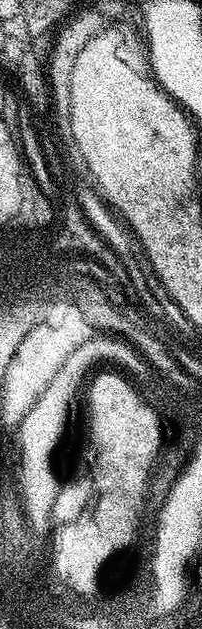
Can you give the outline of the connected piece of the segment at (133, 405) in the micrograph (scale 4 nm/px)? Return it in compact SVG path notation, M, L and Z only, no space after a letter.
M123 374L104 375L104 379L96 379L96 387L92 387L92 447L96 447L96 484L100 487L100 503L96 503L96 511L92 511L88 519L80 519L80 523L66 528L60 534L58 545L61 572L69 582L82 588L88 587L88 582L100 572L105 561L116 559L122 549L137 540L140 510L146 507L148 485L152 482L152 472L162 454L161 416L151 402L147 398L143 399L127 382L132 384Z

